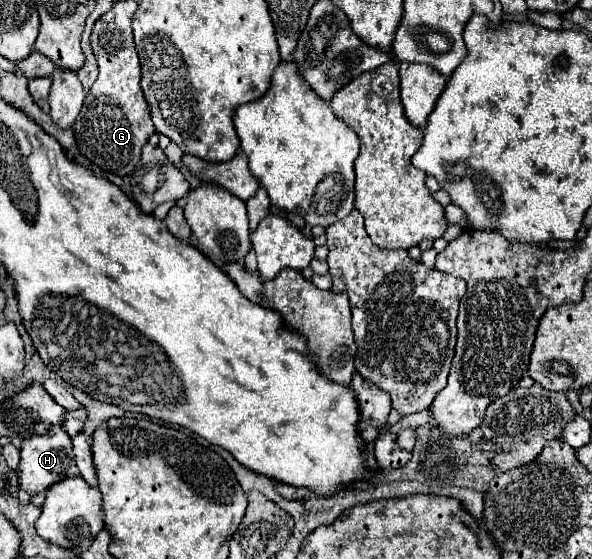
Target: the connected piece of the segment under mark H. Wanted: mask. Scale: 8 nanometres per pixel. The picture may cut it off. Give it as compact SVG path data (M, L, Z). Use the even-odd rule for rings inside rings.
M51 427L47 435L33 435L21 445L21 463L19 463L19 481L21 487L29 495L37 495L41 491L47 491L53 483L77 477L79 469L75 467L73 449L71 449L71 437L63 431L63 427Z

